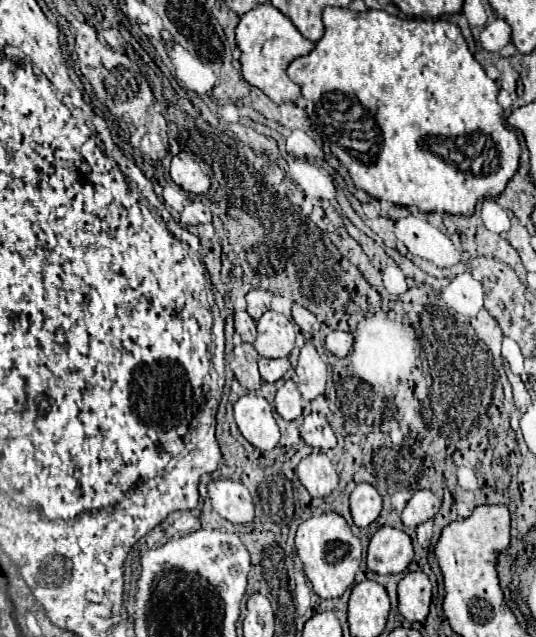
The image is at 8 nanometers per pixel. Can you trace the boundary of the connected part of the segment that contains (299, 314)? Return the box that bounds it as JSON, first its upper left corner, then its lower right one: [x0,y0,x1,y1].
[292,305,320,331]

